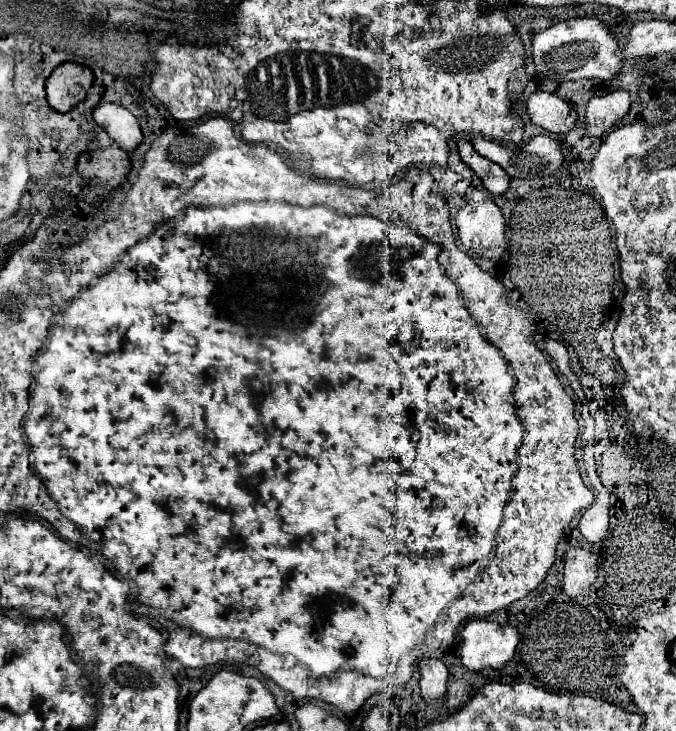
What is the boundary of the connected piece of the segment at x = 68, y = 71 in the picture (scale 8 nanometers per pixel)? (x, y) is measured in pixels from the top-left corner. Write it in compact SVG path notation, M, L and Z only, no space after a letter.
M74 62L60 64L46 80L46 100L52 110L64 114L86 98L92 86L92 70Z

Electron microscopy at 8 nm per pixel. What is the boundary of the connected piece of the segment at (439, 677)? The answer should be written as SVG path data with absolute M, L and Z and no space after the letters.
M422 658L420 660L420 688L426 700L434 700L446 694L448 668L440 658Z

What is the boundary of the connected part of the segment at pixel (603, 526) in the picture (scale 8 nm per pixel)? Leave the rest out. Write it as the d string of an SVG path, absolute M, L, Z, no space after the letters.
M586 434L586 444L584 444L584 462L586 462L586 470L588 470L588 478L590 484L594 488L594 502L592 506L584 512L584 516L580 518L580 532L584 534L584 538L592 544L602 542L602 538L608 532L608 522L610 522L610 492L602 486L602 482L598 480L596 468L594 468L594 454L590 452L590 434Z

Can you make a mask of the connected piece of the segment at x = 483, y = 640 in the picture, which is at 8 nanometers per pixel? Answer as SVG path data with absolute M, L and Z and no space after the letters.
M470 620L462 630L460 658L468 670L480 672L484 668L502 668L516 650L520 634L510 624L488 620Z

